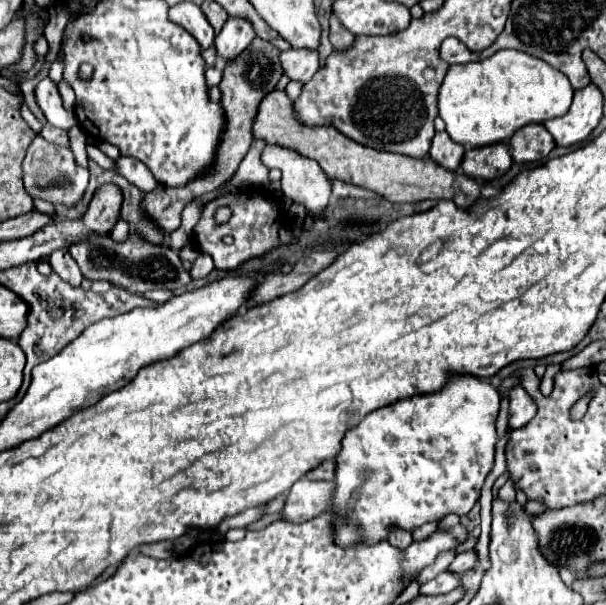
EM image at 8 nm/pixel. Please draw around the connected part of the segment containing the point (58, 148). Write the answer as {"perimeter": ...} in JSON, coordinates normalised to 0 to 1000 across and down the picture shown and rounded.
{"perimeter":[[[61,223],[61,230],[51,236],[45,260],[38,266],[38,283],[41,283],[41,312],[48,322],[54,326],[68,326],[74,332],[84,336],[124,336],[134,329],[134,322],[140,319],[140,309],[147,302],[147,283],[134,273],[124,269],[120,250],[114,243],[104,240],[91,240],[74,233],[68,223]]]}

